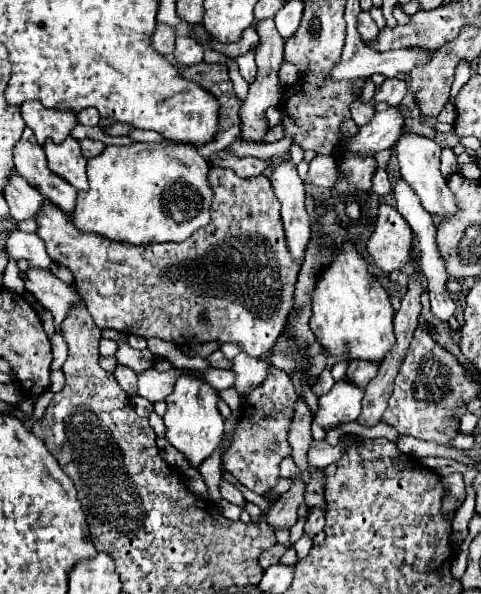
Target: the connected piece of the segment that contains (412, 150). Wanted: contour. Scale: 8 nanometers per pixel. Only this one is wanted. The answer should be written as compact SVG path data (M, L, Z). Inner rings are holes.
M403 132L399 136L399 140L393 146L395 158L399 160L399 168L401 168L401 178L413 188L413 192L419 196L423 208L431 214L439 214L439 216L449 216L455 212L455 200L451 196L451 190L445 184L445 178L439 170L439 154L441 154L441 146L425 136L413 134L413 132Z

